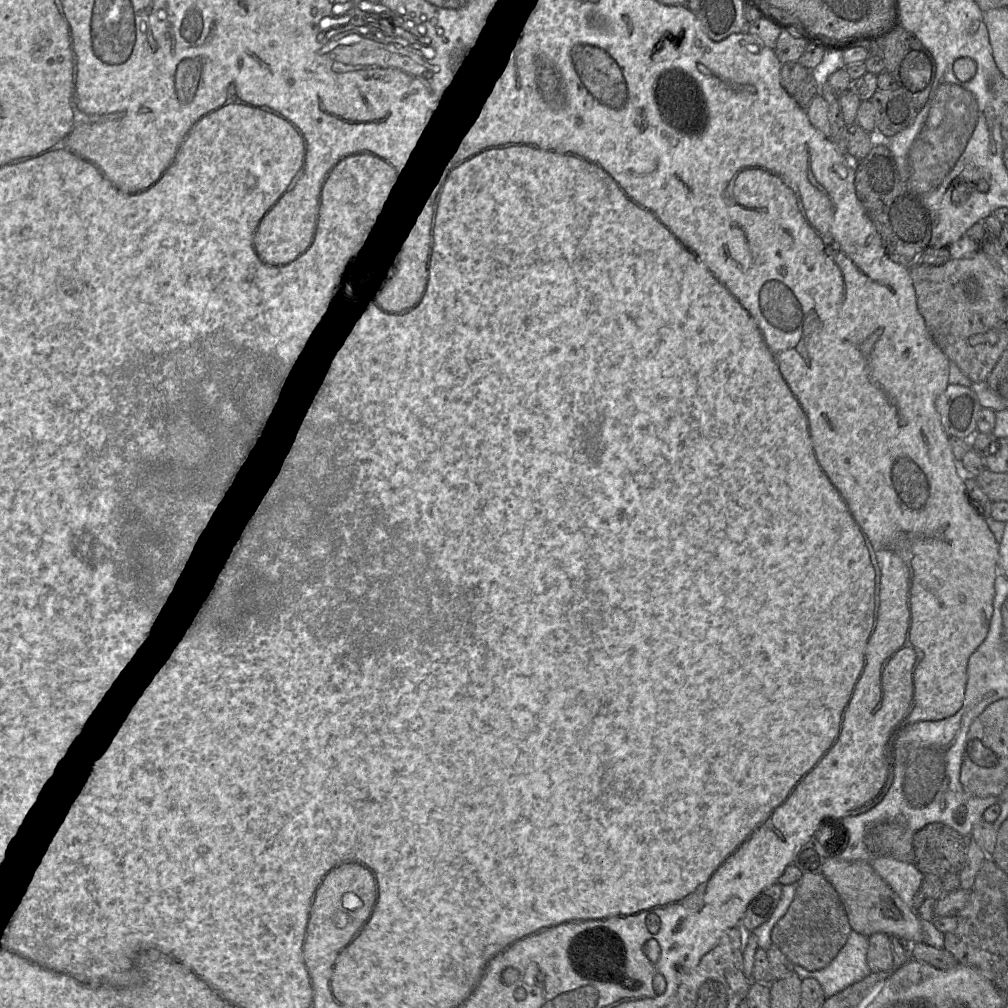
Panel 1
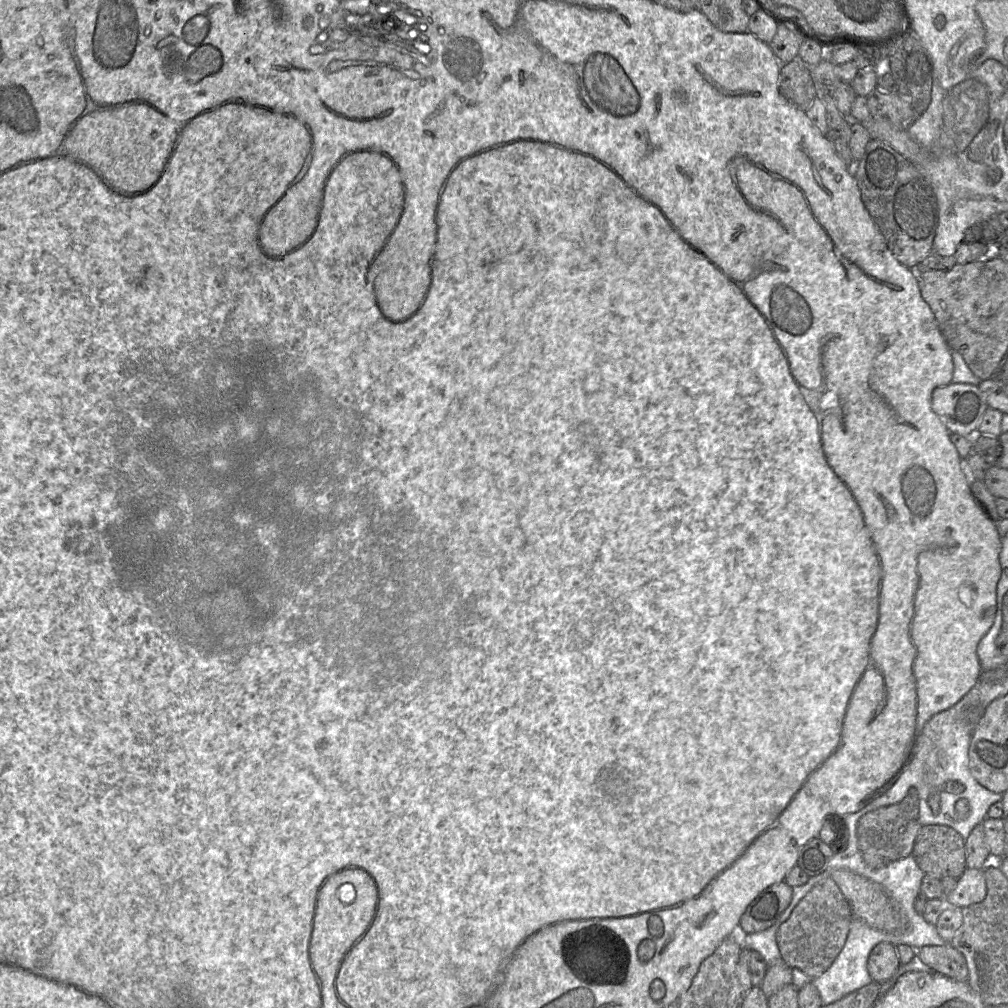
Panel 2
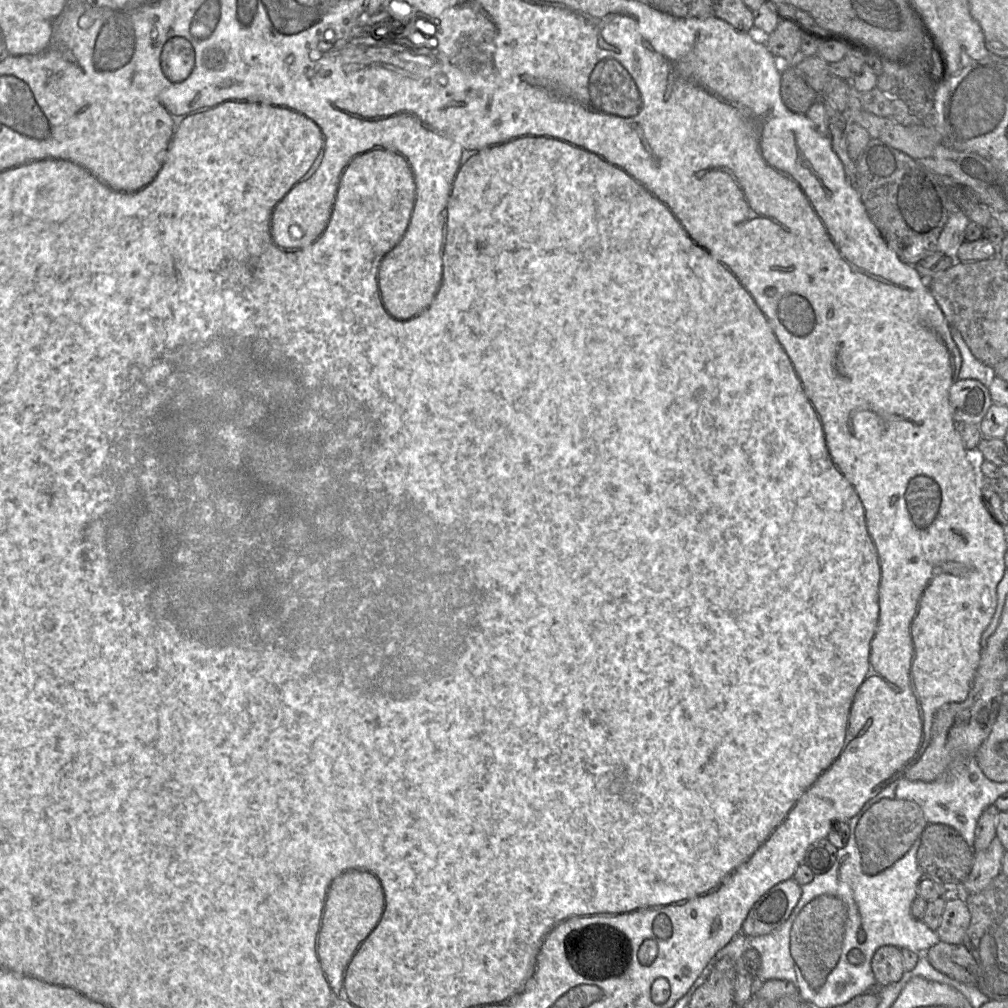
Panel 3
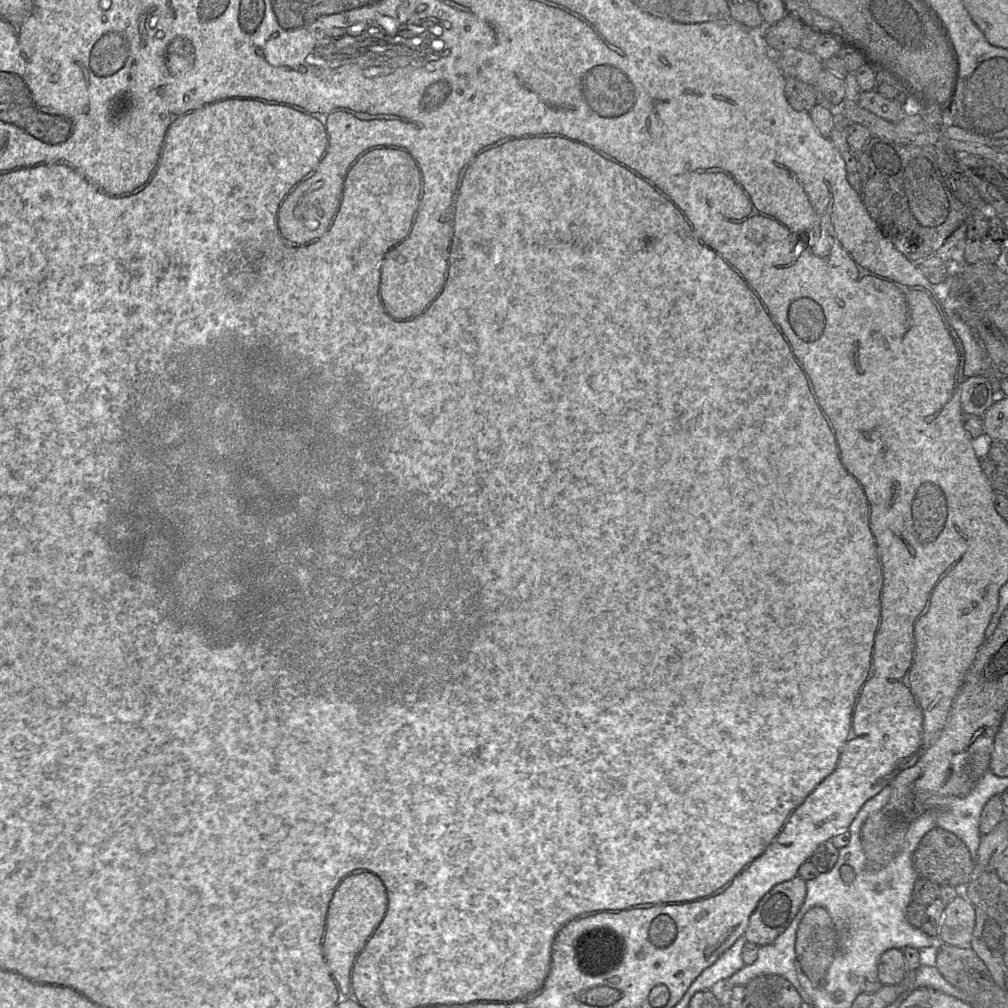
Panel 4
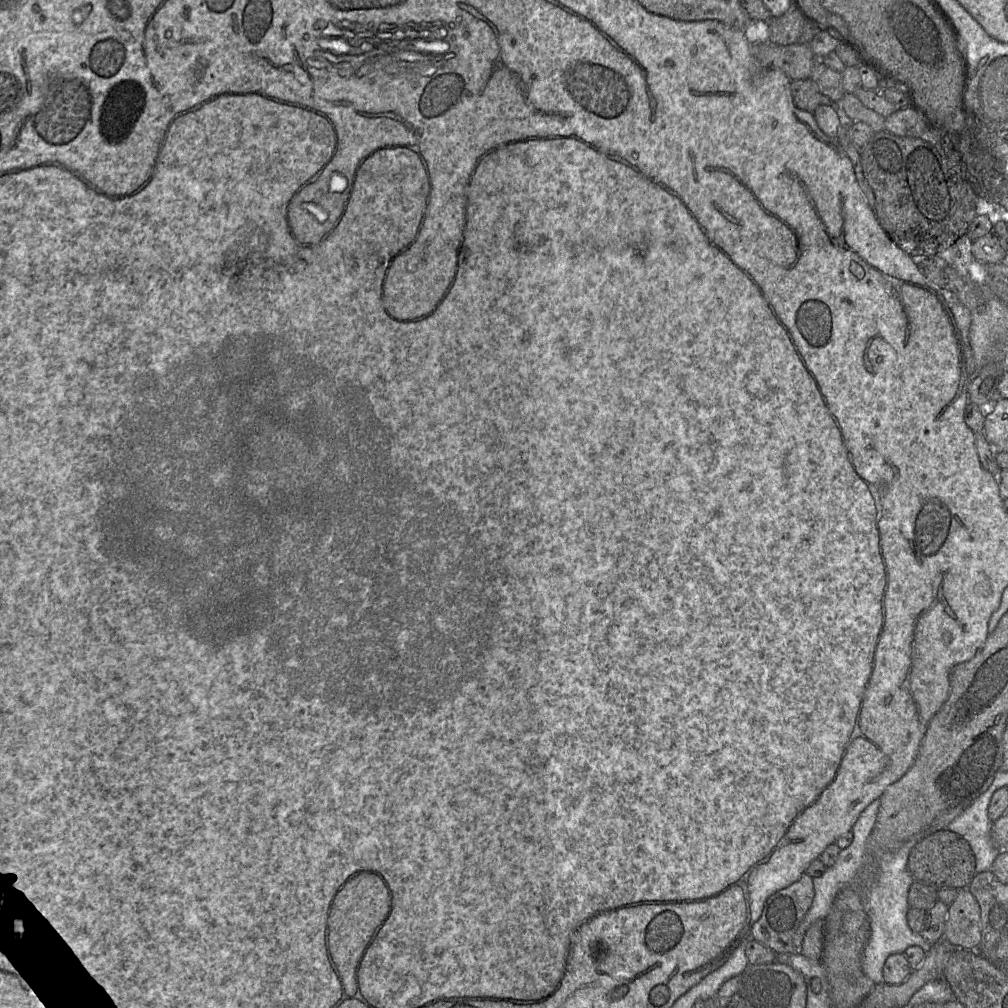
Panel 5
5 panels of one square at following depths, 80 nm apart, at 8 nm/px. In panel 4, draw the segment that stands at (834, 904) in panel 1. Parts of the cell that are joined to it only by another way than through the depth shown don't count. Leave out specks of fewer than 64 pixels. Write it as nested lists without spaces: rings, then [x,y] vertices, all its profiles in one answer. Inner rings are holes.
[[[821,906],[810,908],[799,924],[795,953],[814,989],[823,985],[836,949],[837,932],[829,912]]]

